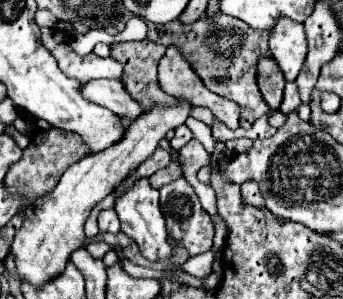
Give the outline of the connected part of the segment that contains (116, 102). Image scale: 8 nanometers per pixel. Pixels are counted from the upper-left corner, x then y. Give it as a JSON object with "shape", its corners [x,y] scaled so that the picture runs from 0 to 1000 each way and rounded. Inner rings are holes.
{"shape":[[[312,261],[259,268],[230,301],[271,348],[289,348],[347,388],[364,388],[370,401],[394,401],[417,375],[417,361],[394,334],[382,334],[382,321],[364,308],[347,268],[312,268]]]}

